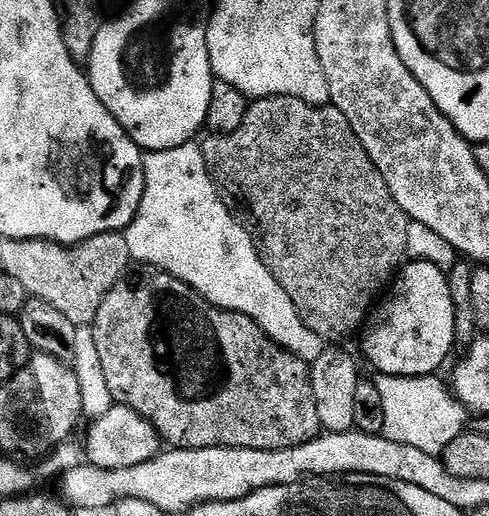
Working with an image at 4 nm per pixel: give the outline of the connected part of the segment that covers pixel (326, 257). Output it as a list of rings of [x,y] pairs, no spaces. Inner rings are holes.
[[[290,96],[258,98],[234,132],[208,136],[202,149],[212,183],[233,207],[240,206],[239,213],[245,214],[254,231],[261,260],[282,284],[286,296],[294,300],[306,328],[325,343],[336,344],[339,338],[363,327],[372,301],[373,306],[377,301],[376,294],[383,295],[405,265],[410,219],[386,188],[382,172],[362,148],[350,120],[331,104],[313,104]]]

